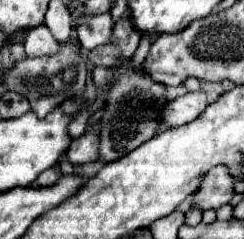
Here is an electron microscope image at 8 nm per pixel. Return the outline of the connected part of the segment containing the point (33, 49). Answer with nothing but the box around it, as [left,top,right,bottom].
[24,25,60,57]

